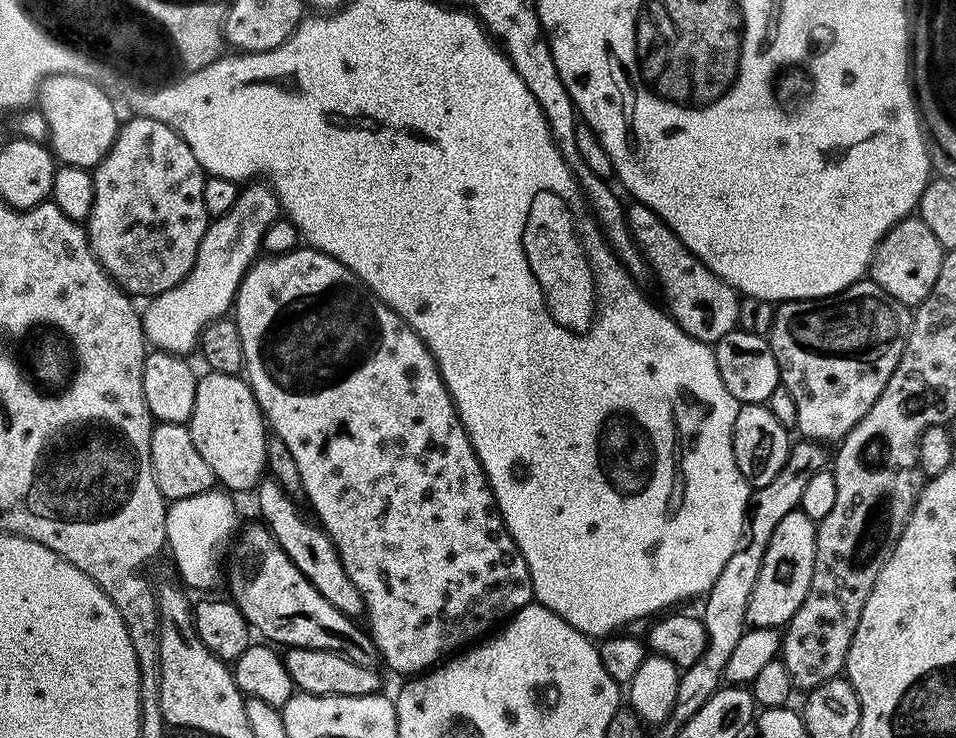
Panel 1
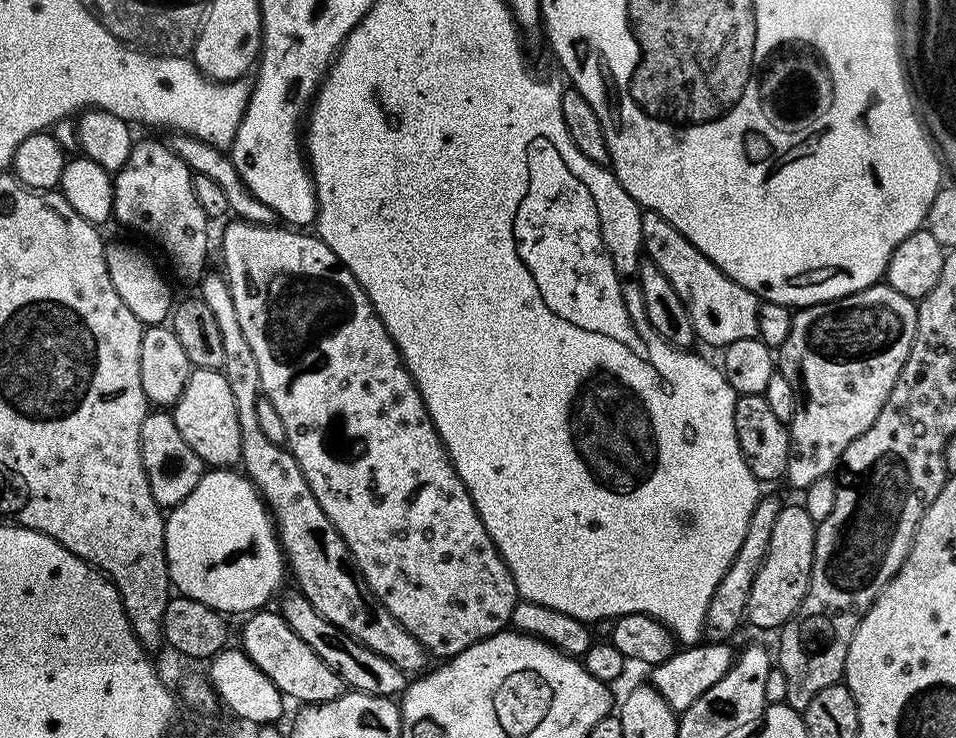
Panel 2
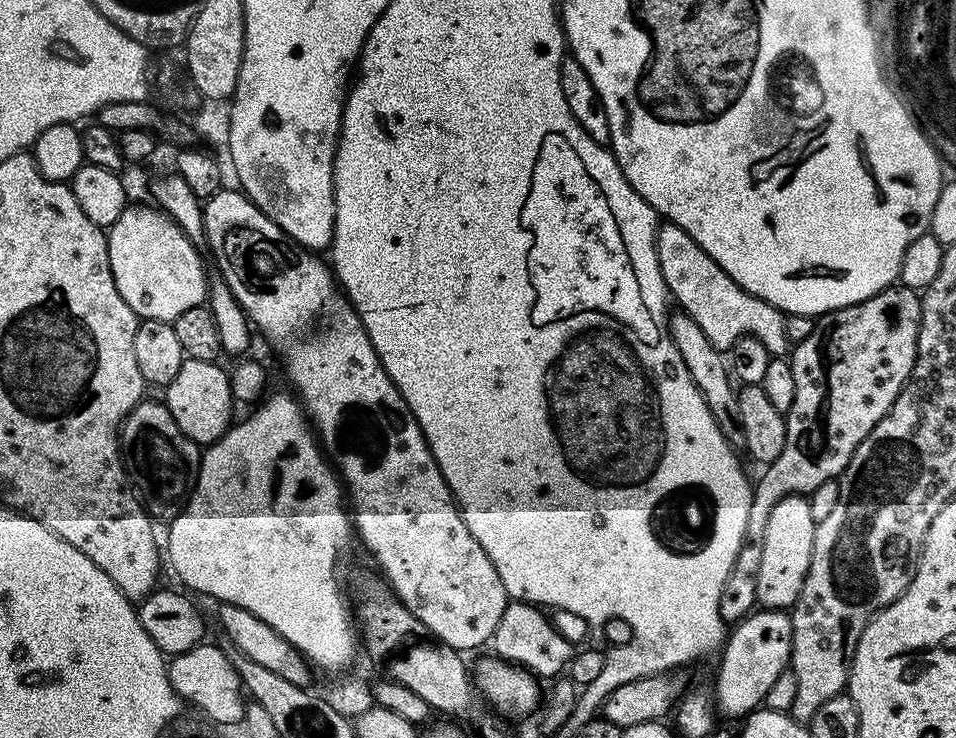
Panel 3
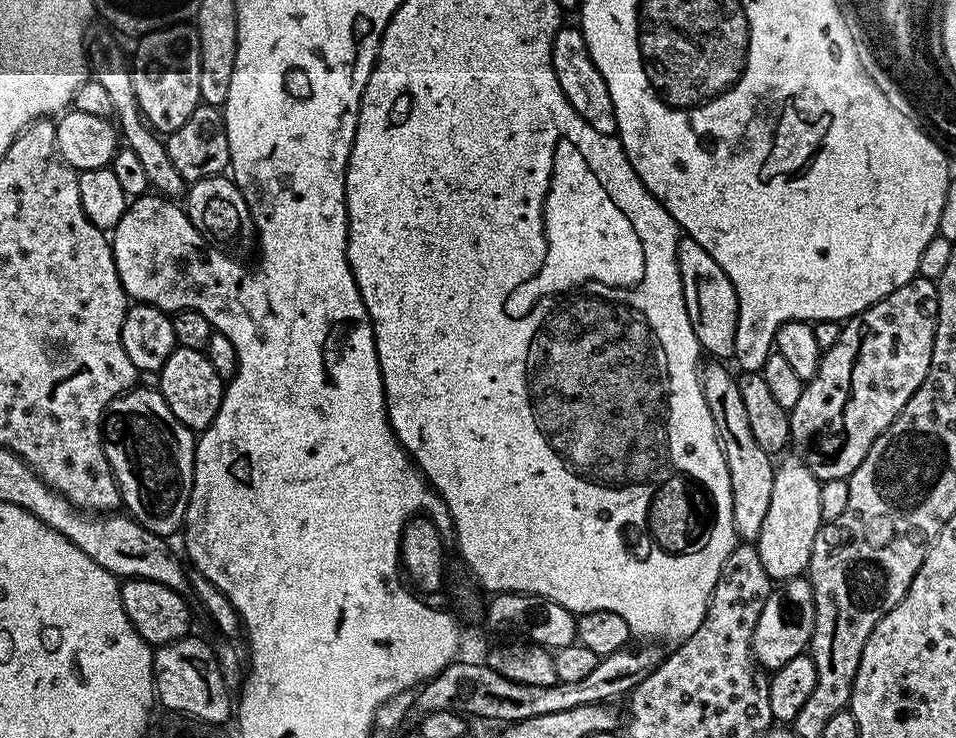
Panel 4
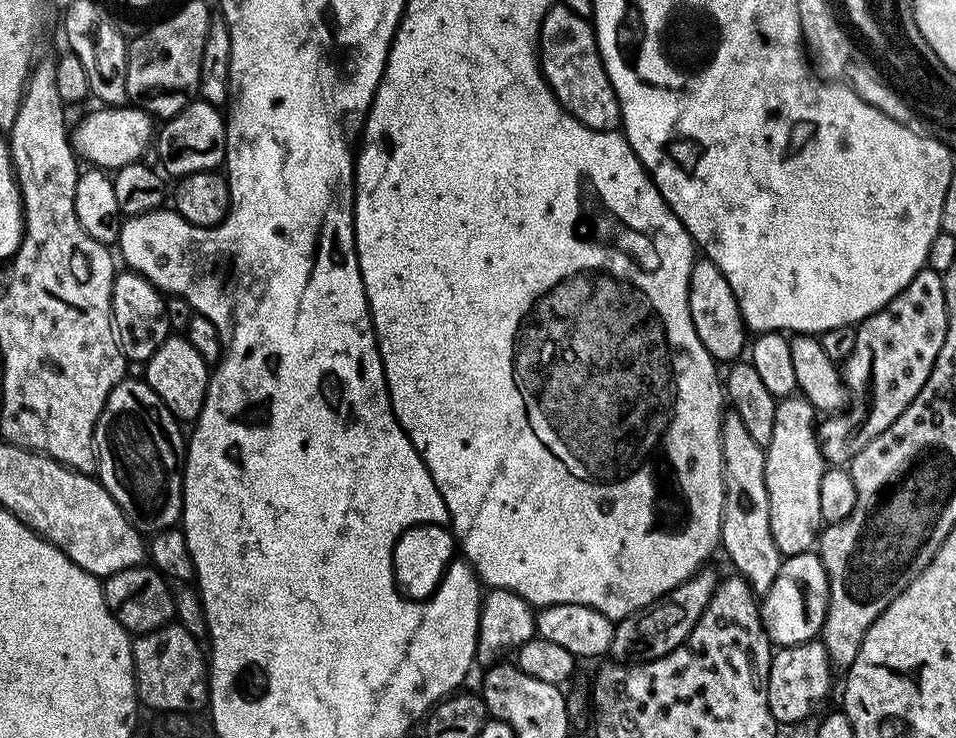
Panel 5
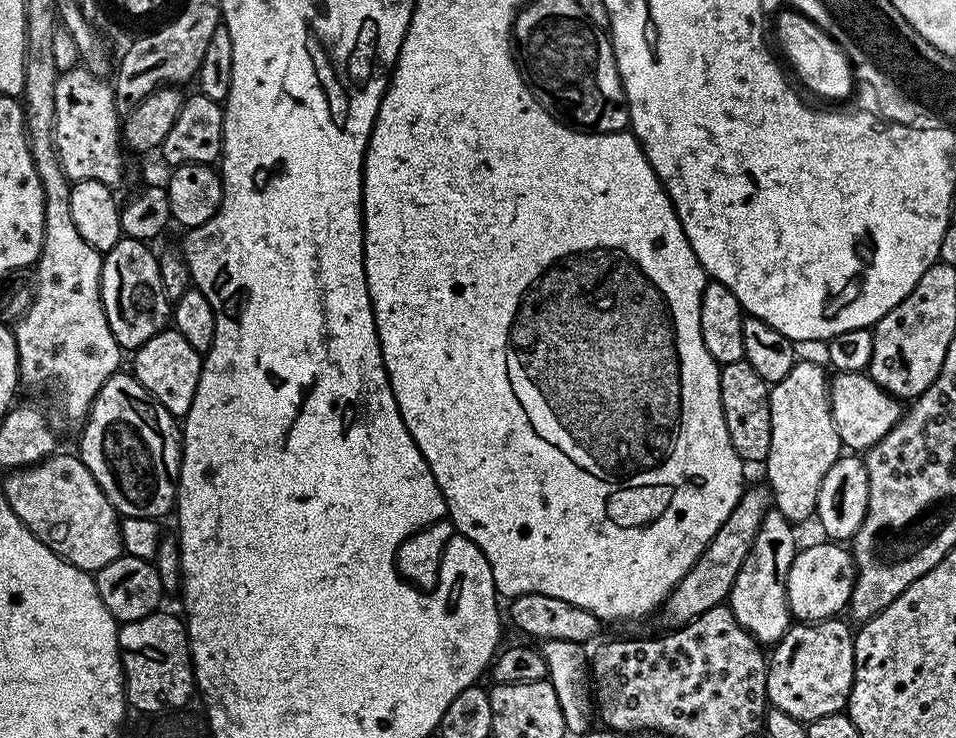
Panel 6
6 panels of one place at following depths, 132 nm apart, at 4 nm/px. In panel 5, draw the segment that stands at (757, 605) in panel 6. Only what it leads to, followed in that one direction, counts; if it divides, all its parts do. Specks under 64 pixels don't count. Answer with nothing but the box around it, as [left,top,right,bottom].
[720,410,782,594]

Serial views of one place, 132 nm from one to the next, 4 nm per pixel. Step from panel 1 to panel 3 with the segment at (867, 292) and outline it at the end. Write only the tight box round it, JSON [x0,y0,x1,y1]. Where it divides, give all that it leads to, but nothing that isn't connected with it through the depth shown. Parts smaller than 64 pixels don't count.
[720,286,921,622]

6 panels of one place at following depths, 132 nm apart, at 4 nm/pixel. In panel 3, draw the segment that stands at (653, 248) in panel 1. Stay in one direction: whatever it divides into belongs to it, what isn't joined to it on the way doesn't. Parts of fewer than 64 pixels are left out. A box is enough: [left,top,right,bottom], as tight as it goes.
[656,223,790,358]

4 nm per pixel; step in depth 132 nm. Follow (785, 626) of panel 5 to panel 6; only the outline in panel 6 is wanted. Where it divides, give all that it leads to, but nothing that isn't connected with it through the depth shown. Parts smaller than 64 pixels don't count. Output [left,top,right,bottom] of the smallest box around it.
[786,542,856,622]

